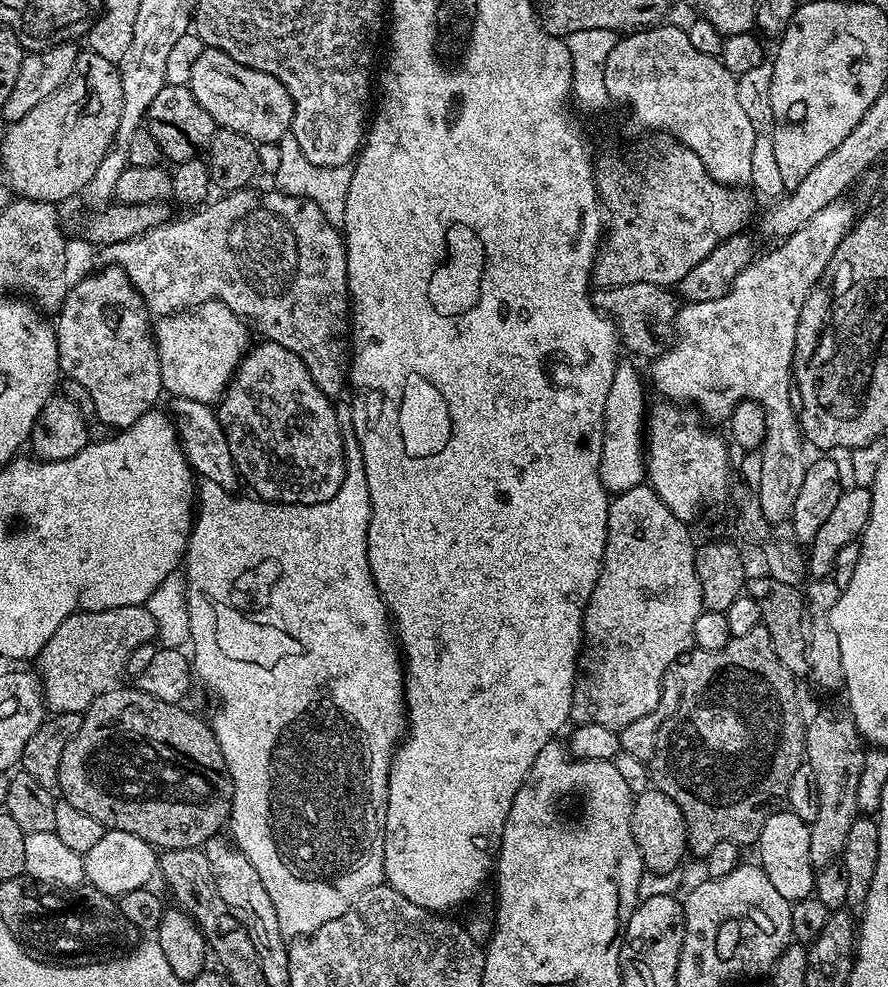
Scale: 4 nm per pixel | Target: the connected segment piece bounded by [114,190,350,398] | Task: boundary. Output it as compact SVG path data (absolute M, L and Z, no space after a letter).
M241 190L221 195L221 200L213 199L205 203L193 216L185 220L169 219L168 223L160 224L149 232L144 232L134 240L123 240L115 245L116 260L119 271L126 277L129 285L135 288L137 296L146 305L149 313L160 316L171 316L174 312L191 310L198 304L204 304L207 300L221 300L234 314L245 322L251 322L261 332L264 340L272 340L278 346L286 346L298 358L302 358L304 365L310 370L316 385L323 390L328 397L336 398L340 391L345 391L350 380L350 301L348 299L348 271L346 270L346 250L344 249L344 237L337 225L329 222L318 210L318 206L309 200L303 200L297 196L285 196L279 190L272 192L252 192L253 190Z

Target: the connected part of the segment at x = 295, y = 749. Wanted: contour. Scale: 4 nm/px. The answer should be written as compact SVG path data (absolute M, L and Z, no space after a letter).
M358 460L349 461L344 468L344 481L338 486L338 494L321 504L274 504L259 498L247 500L241 494L233 494L222 490L209 480L200 480L194 501L194 519L192 521L192 533L188 536L188 551L184 554L182 571L188 581L188 608L189 608L189 634L190 639L190 663L195 675L200 676L216 691L220 699L220 709L210 716L213 732L218 738L218 746L226 758L226 766L230 770L230 778L234 782L234 798L232 799L232 814L230 817L231 837L240 851L250 858L250 866L258 870L258 878L262 878L262 886L266 886L266 894L270 894L270 902L274 904L275 913L278 914L278 923L281 926L281 934L285 938L303 938L310 936L314 930L326 926L326 922L334 922L346 910L350 910L357 898L366 894L366 890L377 888L385 883L384 879L384 827L386 826L386 810L388 809L387 795L382 794L388 783L388 770L392 767L392 757L395 756L397 747L406 731L406 705L404 703L404 665L402 652L394 639L394 624L390 619L390 609L380 597L378 586L372 577L370 562L368 561L368 523L372 517L370 506L370 490L366 486L366 470Z

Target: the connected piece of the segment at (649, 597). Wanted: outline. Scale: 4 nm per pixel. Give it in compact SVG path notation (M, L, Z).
M647 483L634 486L630 490L619 493L608 506L608 537L606 538L606 550L602 570L598 574L598 582L588 599L588 605L584 611L584 631L582 633L582 647L580 659L576 670L576 685L574 686L574 698L572 699L572 714L570 717L573 725L593 724L594 726L606 726L607 728L622 729L630 726L630 722L638 722L638 718L646 718L658 706L658 698L662 690L664 676L673 667L676 659L693 651L694 648L694 622L698 622L698 614L705 611L702 602L702 586L698 582L696 573L696 549L692 544L692 536L688 533L689 525L676 517L658 498L658 494Z

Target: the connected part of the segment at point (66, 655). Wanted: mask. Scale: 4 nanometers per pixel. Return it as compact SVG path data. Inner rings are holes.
M142 604L130 606L118 606L110 610L98 610L97 612L75 612L70 618L62 622L60 630L46 642L38 657L38 675L42 685L45 705L53 713L78 712L85 713L88 707L94 703L102 693L110 688L117 687L120 675L125 675L128 659L138 646L153 643L157 639L155 618Z

